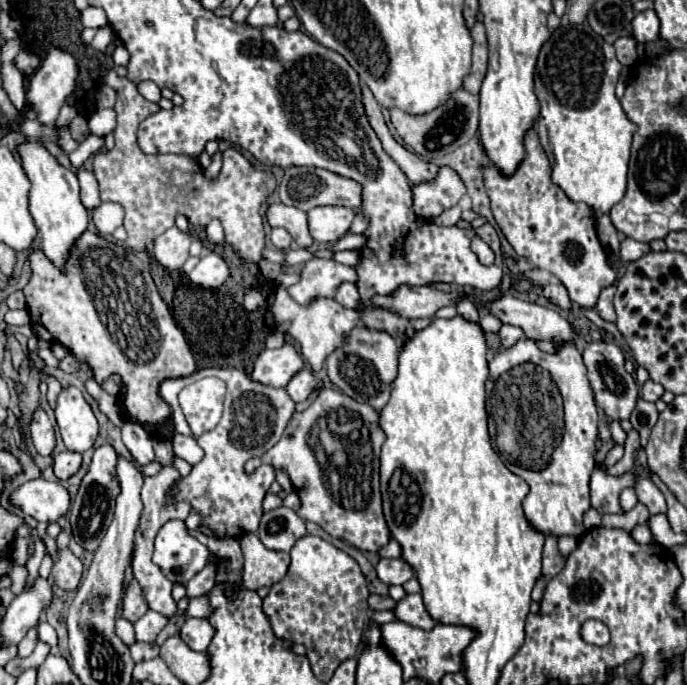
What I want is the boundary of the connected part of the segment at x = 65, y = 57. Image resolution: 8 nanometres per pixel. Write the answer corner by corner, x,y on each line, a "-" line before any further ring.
49,47
39,69
33,73
27,101
37,111
37,119
45,125
55,125
59,109
75,89
77,63
71,53

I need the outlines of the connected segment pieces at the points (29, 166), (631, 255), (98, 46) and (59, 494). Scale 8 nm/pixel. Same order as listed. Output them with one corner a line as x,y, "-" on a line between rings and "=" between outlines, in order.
23,141
17,145
17,153
21,159
21,165
31,181
29,191
29,211
31,217
39,229
41,235
41,249
45,255
57,265
63,267
67,253
75,239
87,229
89,223
89,211
83,207
79,199
79,181
77,175
63,167
41,143
37,141
=
625,237
621,241
621,247
619,247
619,259
623,263
629,263
629,261
635,261
639,257
643,257
645,253
649,253
649,245
647,243
641,243
641,241
635,241
635,239
629,239
=
101,27
99,33
95,35
95,39
91,41
91,47
93,47
95,51
105,51
105,49
111,45
111,41
113,41
113,31
111,31
111,27
=
47,479
27,481
9,499
39,523
55,523
69,511
69,491

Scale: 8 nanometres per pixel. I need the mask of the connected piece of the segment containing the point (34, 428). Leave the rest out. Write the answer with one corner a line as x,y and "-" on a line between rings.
37,409
31,417
31,427
29,427
33,445
39,455
51,455
55,449
55,429
53,423
49,421
47,413
43,409

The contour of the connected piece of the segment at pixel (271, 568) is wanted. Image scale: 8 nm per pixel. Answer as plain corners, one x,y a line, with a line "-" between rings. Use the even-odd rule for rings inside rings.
245,533
241,537
241,551
245,553
243,585
249,589
259,589
263,585
273,585
283,579
289,567
289,553
267,549
255,533

